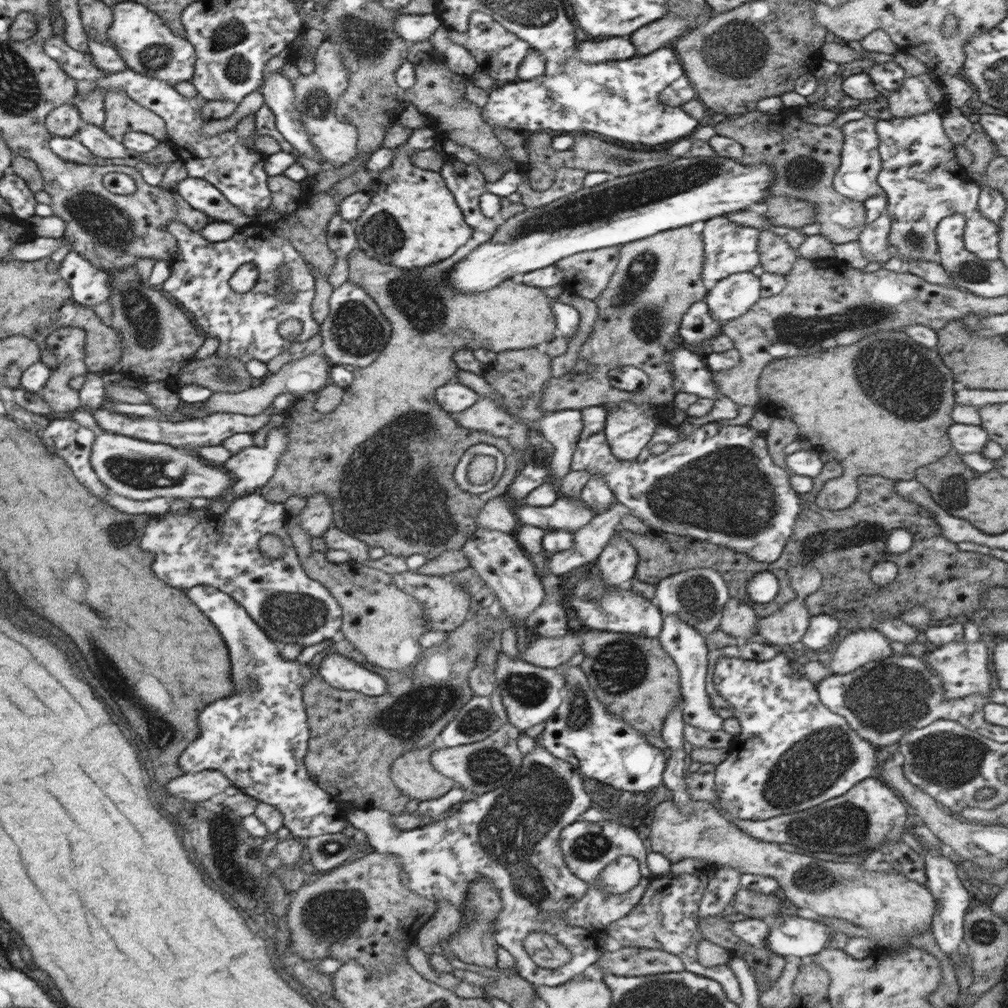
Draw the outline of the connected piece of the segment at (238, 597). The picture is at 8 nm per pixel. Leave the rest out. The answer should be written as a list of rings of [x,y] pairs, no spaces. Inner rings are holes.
[[[252,492],[232,500],[221,515],[196,517],[189,512],[150,516],[140,548],[154,552],[154,570],[170,586],[182,590],[201,585],[217,587],[241,604],[268,638],[281,645],[310,647],[341,631],[343,609],[326,587],[304,571],[288,535],[289,519],[284,503],[270,502],[260,492]],[[264,534],[280,537],[285,555],[272,559],[262,553],[259,540]]]

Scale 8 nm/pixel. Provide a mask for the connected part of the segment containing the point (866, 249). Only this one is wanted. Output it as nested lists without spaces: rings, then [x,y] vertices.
[[[882,215],[866,225],[859,236],[859,246],[865,258],[872,262],[888,262],[889,234],[892,228],[892,218]]]

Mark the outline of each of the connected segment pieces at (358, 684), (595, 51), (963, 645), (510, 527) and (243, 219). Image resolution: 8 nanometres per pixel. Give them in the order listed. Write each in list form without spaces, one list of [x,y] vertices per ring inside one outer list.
[[[329,654],[320,663],[322,678],[337,689],[379,697],[390,688],[384,677],[340,654]]]
[[[631,35],[612,37],[602,42],[578,42],[576,55],[584,63],[613,61],[614,59],[627,59],[634,57],[636,47],[632,43]]]
[[[982,639],[972,643],[966,640],[947,642],[928,654],[924,660],[940,677],[944,695],[950,698],[950,701],[952,698],[961,698],[974,693],[988,696],[988,690],[992,688],[990,684],[994,681],[991,680],[992,675],[988,671],[988,647]]]
[[[503,495],[488,500],[478,511],[475,521],[477,526],[482,528],[506,533],[510,533],[520,525],[517,516],[508,506],[507,497]]]
[[[189,177],[182,180],[175,189],[190,206],[209,215],[212,220],[230,222],[236,228],[258,222],[257,215],[242,214],[222,192],[205,179]]]

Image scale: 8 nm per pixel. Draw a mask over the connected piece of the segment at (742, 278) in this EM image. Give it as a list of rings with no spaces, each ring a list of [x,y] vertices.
[[[738,272],[718,280],[704,300],[712,318],[726,323],[746,314],[758,302],[761,291],[760,277],[751,272]]]

